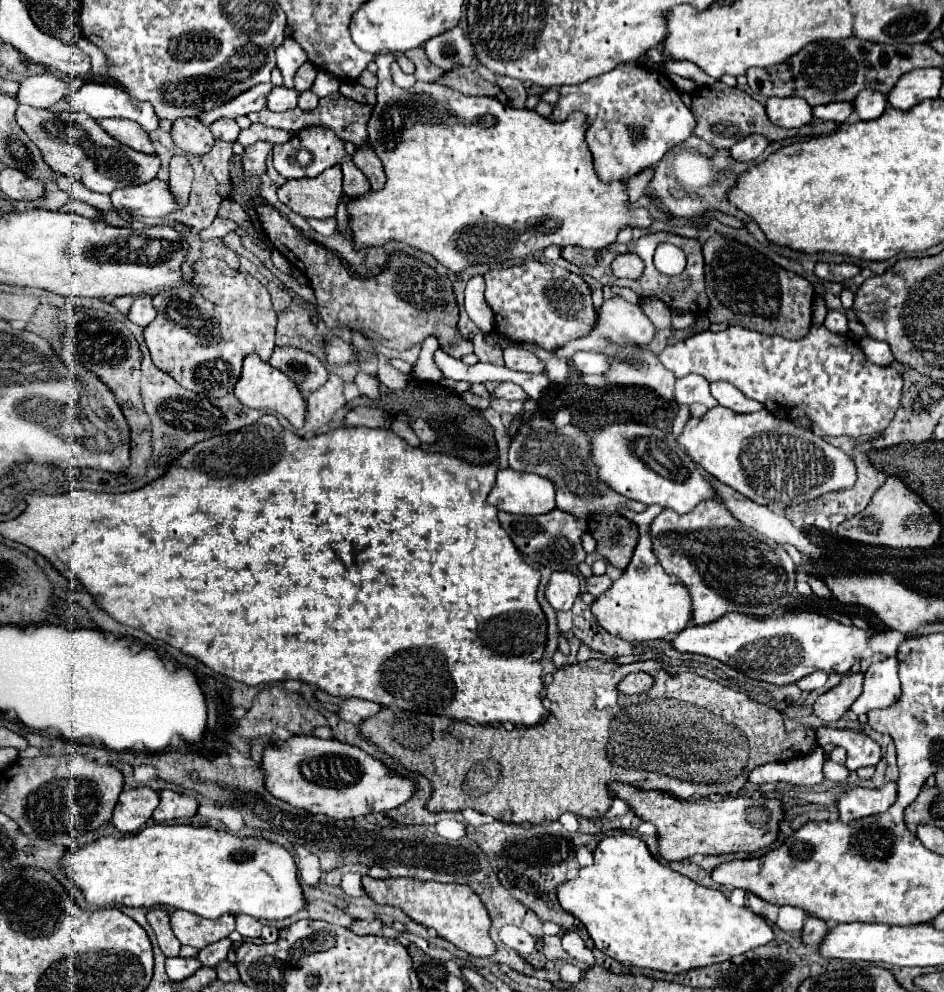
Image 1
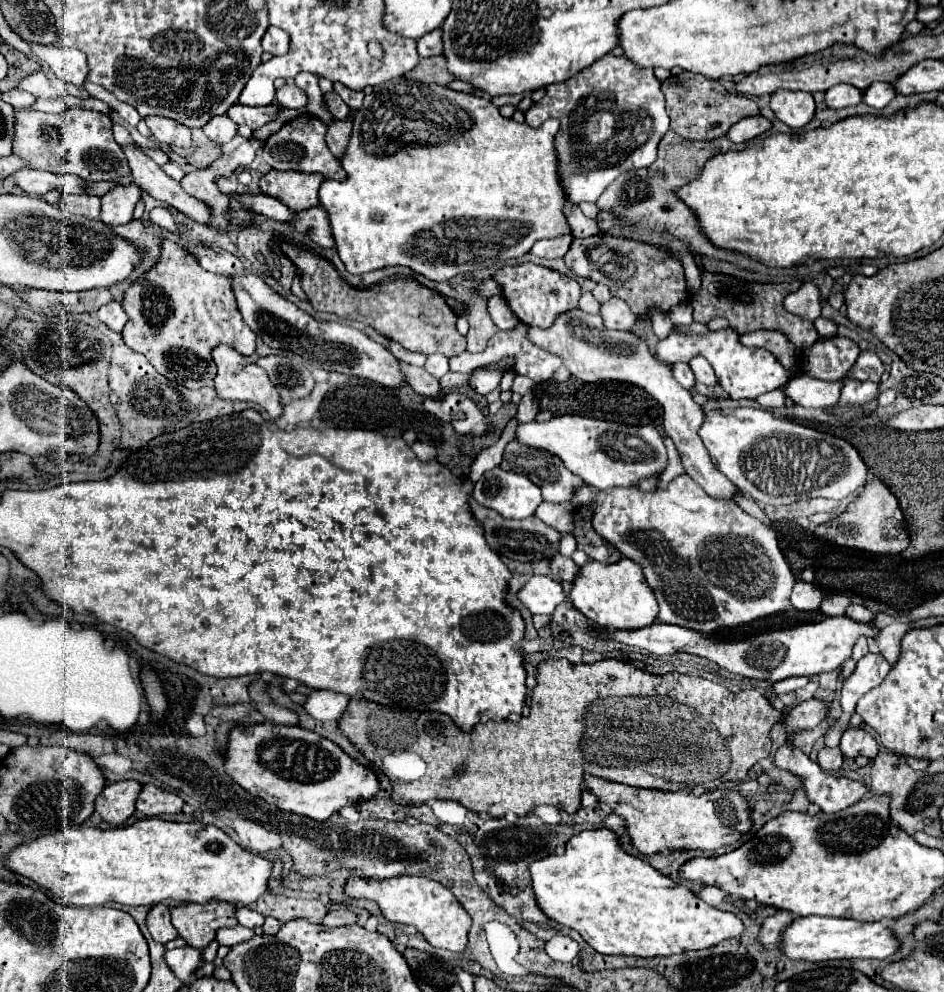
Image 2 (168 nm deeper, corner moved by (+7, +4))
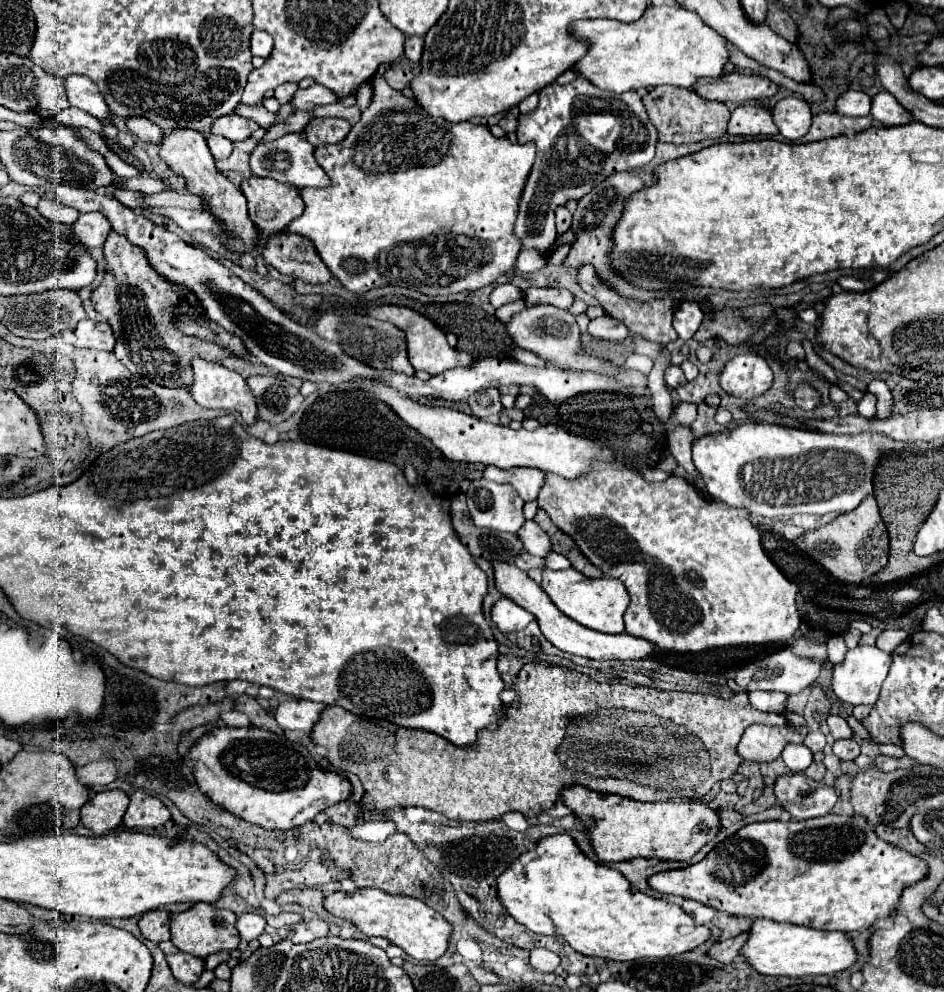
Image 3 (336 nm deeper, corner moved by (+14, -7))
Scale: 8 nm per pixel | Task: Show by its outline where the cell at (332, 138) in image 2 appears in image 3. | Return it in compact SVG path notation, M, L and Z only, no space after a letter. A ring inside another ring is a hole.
M322 118L322 120L310 120L304 128L308 142L314 148L320 148L322 144L338 144L348 132L350 124L342 118Z

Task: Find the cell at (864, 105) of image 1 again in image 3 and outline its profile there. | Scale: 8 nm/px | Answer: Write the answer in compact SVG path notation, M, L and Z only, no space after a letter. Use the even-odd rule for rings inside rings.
M886 90L878 92L876 96L872 96L870 114L882 126L902 126L902 124L908 124L912 120L912 116Z

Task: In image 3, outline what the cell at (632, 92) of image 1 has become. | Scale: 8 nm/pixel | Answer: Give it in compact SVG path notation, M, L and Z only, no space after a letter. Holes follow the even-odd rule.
M578 78L570 84L550 84L540 92L540 104L534 112L518 116L516 128L518 142L536 144L536 162L526 180L526 192L522 194L520 214L516 220L516 236L522 238L524 248L548 248L556 240L554 216L558 206L566 206L570 200L582 200L598 184L616 172L630 172L646 166L654 158L654 148L658 142L658 130L648 118L646 106L636 90L614 94L604 92L590 80Z

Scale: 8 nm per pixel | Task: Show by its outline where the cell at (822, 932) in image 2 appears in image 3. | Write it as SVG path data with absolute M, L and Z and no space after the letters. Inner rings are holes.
M756 920L750 928L750 938L742 948L748 964L754 966L760 974L768 976L814 976L814 974L834 974L856 964L858 952L854 942L846 932L828 932L796 924L780 924L774 920Z

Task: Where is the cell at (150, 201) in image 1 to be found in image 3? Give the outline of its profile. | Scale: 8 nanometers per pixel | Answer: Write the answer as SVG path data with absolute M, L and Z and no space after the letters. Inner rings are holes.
M88 212L80 214L80 218L72 224L72 230L82 240L82 244L86 244L88 248L96 248L106 242L108 234L112 232L112 226L100 212Z

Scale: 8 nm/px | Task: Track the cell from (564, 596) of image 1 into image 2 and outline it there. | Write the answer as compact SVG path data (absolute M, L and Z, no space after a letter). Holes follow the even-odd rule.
M531 577L517 593L517 599L535 615L545 613L551 615L559 603L565 601L565 593L561 583L553 577Z

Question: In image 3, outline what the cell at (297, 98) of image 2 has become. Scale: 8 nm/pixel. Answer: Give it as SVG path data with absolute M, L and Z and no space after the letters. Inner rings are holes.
M314 84L308 90L298 90L290 104L294 110L312 110L318 104L334 104L336 100L338 98L334 96L334 92L322 88L320 84Z

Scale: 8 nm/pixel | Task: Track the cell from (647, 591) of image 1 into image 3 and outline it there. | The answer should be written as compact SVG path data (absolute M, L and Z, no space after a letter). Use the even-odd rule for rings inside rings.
M568 568L568 570L546 570L542 578L542 590L550 596L550 600L556 604L560 612L564 612L568 618L576 620L578 624L606 632L606 634L622 634L624 632L624 614L630 606L630 596L622 580L616 578L588 578L582 572Z

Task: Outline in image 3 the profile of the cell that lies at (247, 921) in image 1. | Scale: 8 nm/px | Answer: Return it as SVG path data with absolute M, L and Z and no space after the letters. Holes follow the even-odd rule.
M256 912L242 914L236 920L236 928L240 932L240 940L242 942L250 942L250 940L256 940L264 932L266 920L264 920L262 914L256 914Z

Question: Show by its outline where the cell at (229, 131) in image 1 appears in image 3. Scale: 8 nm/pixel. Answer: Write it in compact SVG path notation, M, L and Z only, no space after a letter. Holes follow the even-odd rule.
M208 134L208 136L206 136L206 144L208 144L208 148L210 148L210 152L212 152L212 156L214 156L216 160L224 160L224 158L228 158L230 152L232 152L232 142L226 140L226 138L222 138L222 136Z

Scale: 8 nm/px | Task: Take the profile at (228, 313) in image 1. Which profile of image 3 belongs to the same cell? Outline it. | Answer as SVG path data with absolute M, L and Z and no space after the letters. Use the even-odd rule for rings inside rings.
M112 232L110 240L106 240L106 244L104 244L104 256L108 260L106 276L104 276L104 282L100 284L100 288L94 290L92 300L94 300L94 308L114 328L114 334L116 334L114 354L130 372L146 376L148 380L154 380L156 384L166 386L166 388L190 388L192 382L194 382L194 370L190 366L192 358L202 356L202 358L206 358L210 362L220 362L224 358L236 356L234 352L218 346L216 342L210 342L210 340L204 340L204 338L198 338L198 336L188 336L188 334L180 332L174 326L174 318L176 316L188 316L192 320L202 322L204 320L204 308L202 308L198 296L192 290L188 290L188 288L184 288L180 284L174 284L174 282L166 280L164 276L160 276L150 266L144 248L138 248L136 244L126 240L126 236L118 234L118 232Z

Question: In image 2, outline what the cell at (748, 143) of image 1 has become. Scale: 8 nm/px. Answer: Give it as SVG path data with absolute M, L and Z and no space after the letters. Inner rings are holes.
M757 115L757 117L745 117L741 121L737 121L727 137L733 141L733 143L743 143L743 141L749 141L761 133L765 133L767 129L771 129L771 121L763 115Z

